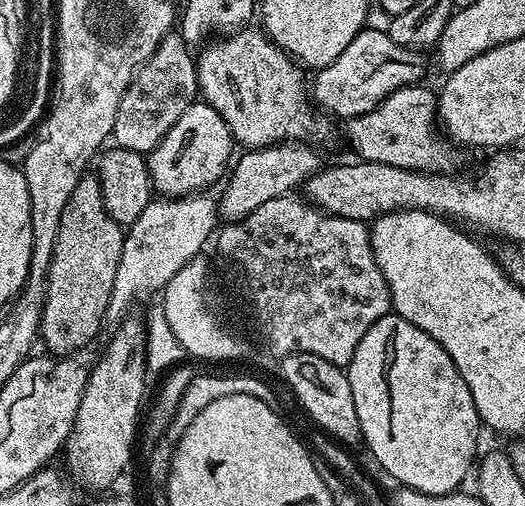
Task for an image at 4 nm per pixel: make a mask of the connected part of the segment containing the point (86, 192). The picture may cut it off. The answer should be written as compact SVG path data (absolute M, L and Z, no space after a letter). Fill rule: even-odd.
M95 177L81 179L79 185L75 185L59 221L59 237L51 257L41 314L39 335L43 343L45 339L54 356L88 348L103 328L124 239L125 231L121 224L105 211L99 181Z

